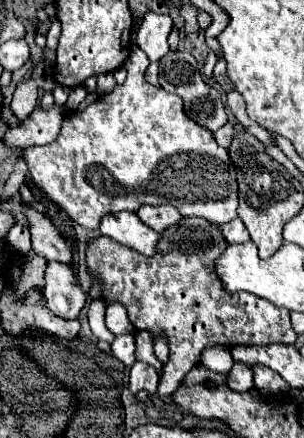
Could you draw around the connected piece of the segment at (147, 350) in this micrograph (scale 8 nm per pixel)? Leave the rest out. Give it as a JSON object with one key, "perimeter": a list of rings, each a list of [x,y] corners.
{"perimeter":[[[136,331],[135,333],[135,356],[138,361],[152,365],[157,374],[161,375],[163,364],[157,359],[153,350],[153,339],[148,331]]]}

